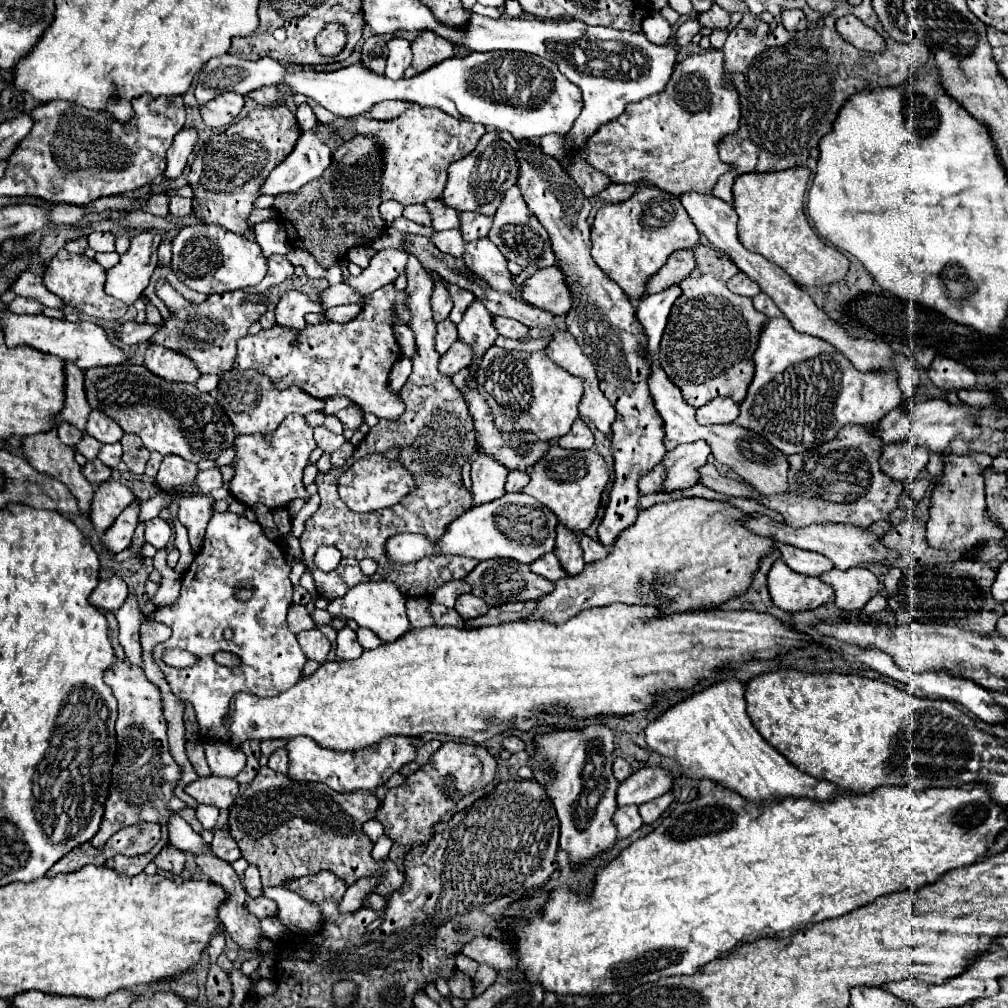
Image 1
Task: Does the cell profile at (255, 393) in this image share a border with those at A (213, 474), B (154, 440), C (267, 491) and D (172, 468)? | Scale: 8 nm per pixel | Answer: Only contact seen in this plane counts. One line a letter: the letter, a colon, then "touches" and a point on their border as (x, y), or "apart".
A: apart
B: touches (225, 414)
C: touches (274, 429)
D: apart

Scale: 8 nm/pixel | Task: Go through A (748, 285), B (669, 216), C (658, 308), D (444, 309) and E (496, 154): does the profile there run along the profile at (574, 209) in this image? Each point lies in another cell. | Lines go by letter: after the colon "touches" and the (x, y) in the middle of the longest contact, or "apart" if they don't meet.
A: apart
B: touches (603, 271)
C: touches (640, 325)
D: apart
E: touches (518, 166)

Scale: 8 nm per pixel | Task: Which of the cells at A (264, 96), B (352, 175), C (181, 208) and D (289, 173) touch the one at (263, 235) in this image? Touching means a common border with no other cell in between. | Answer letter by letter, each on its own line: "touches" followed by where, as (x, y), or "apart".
A: apart
B: touches (286, 232)
C: apart
D: apart

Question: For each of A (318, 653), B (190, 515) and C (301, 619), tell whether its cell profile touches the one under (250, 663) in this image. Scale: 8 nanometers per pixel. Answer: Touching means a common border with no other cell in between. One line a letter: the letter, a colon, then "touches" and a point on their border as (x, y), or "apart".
A: touches (301, 648)
B: touches (205, 531)
C: touches (286, 621)

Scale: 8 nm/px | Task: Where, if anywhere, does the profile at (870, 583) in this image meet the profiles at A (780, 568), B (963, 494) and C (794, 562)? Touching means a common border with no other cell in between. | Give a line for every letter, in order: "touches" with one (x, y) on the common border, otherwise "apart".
A: touches (829, 585)
B: apart
C: touches (827, 571)

